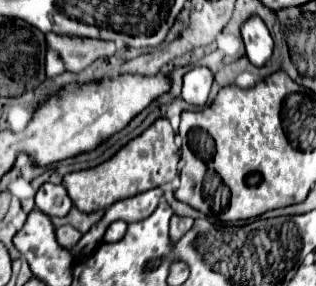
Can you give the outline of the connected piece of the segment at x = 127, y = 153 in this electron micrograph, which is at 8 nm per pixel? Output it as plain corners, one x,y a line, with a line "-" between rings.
158,118
148,130
130,140
124,148
120,148
110,160
100,166
78,170
64,176
64,186
74,206
80,212
94,212
100,208
108,208
118,200
136,196
140,192
152,190
174,180
178,172
180,154
174,144
174,130
166,118

